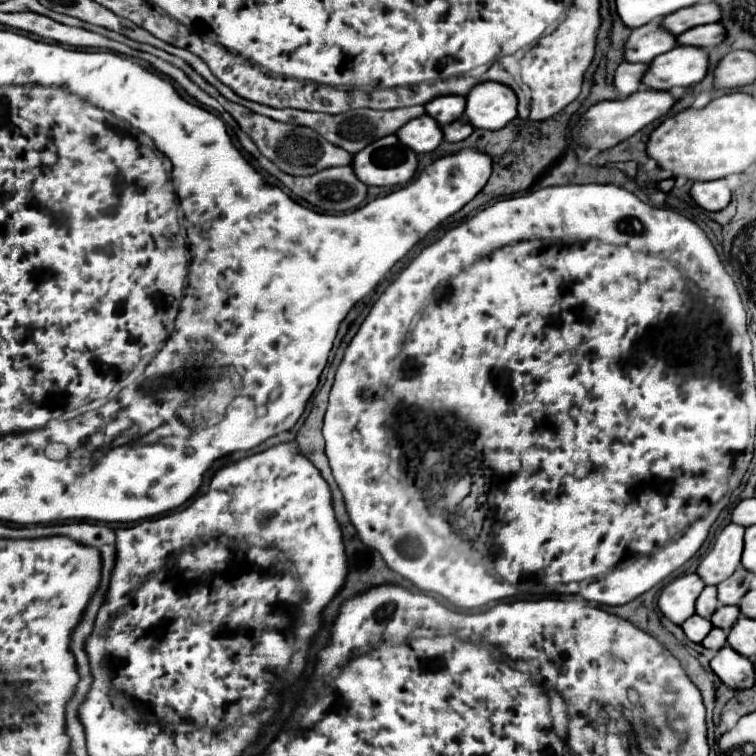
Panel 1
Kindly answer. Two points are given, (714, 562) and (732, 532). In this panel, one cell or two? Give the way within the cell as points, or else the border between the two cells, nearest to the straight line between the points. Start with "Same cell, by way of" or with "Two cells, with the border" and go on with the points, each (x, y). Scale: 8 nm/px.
Same cell, by way of (720, 545)

